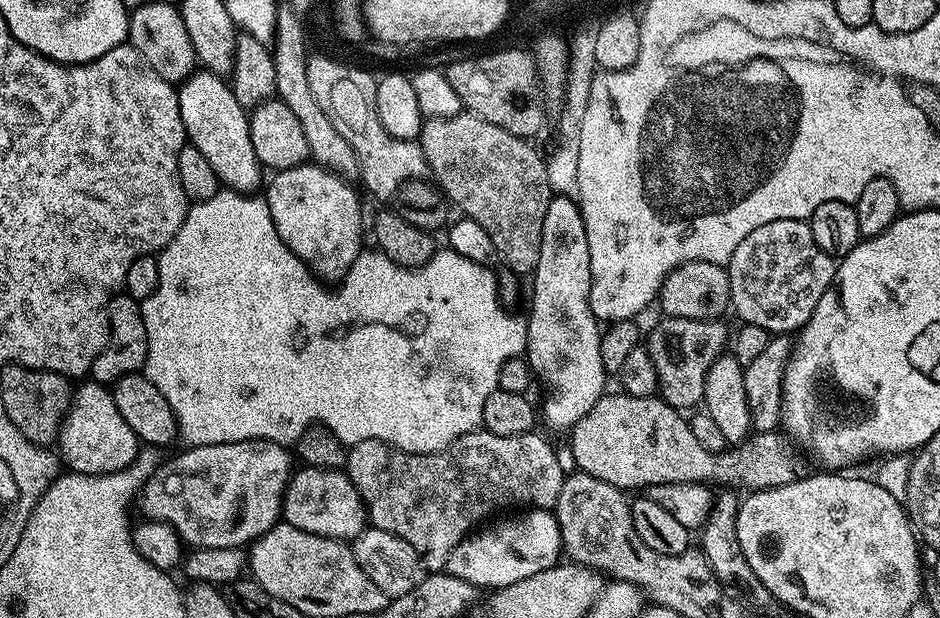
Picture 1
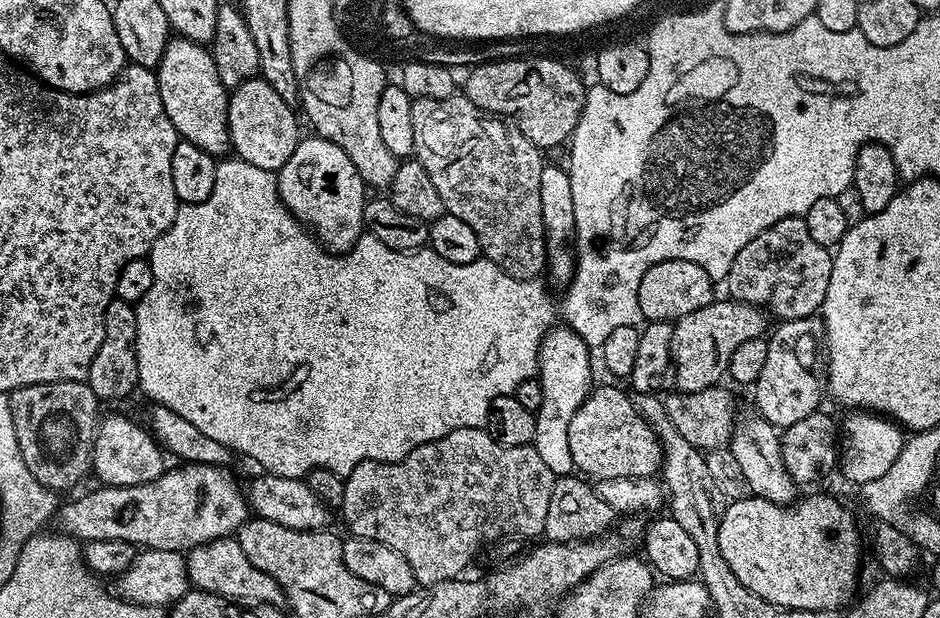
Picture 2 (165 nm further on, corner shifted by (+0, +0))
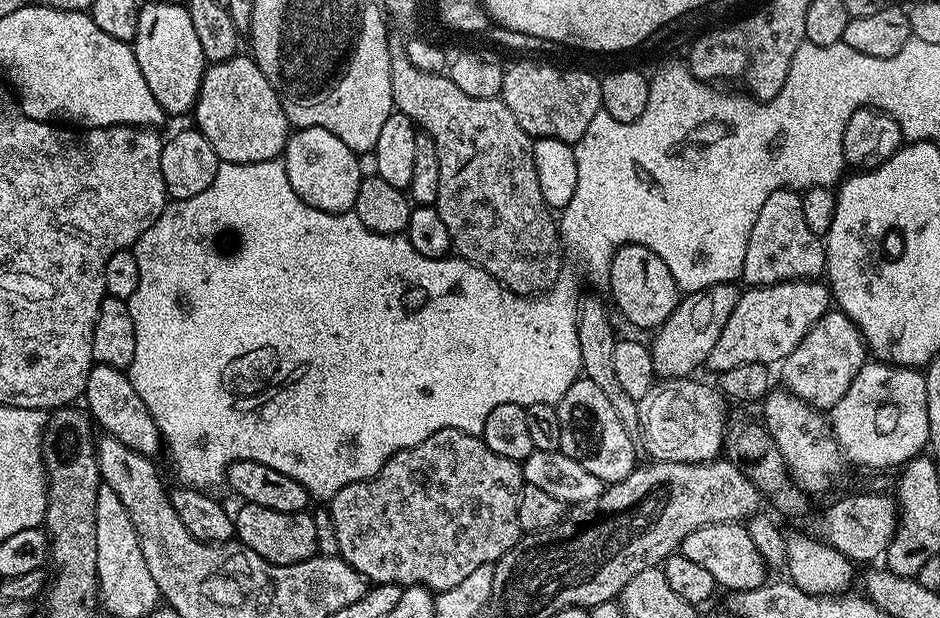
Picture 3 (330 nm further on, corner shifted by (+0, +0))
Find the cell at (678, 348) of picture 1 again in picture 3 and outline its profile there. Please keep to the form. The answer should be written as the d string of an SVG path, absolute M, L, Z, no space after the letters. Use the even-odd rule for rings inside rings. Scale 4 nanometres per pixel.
M793 281L769 284L767 288L749 287L747 291L741 295L732 313L723 317L721 324L724 325L719 325L718 340L714 342L706 361L706 368L713 374L746 362L779 365L794 350L794 346L798 346L814 322L830 308L829 289L820 282Z

